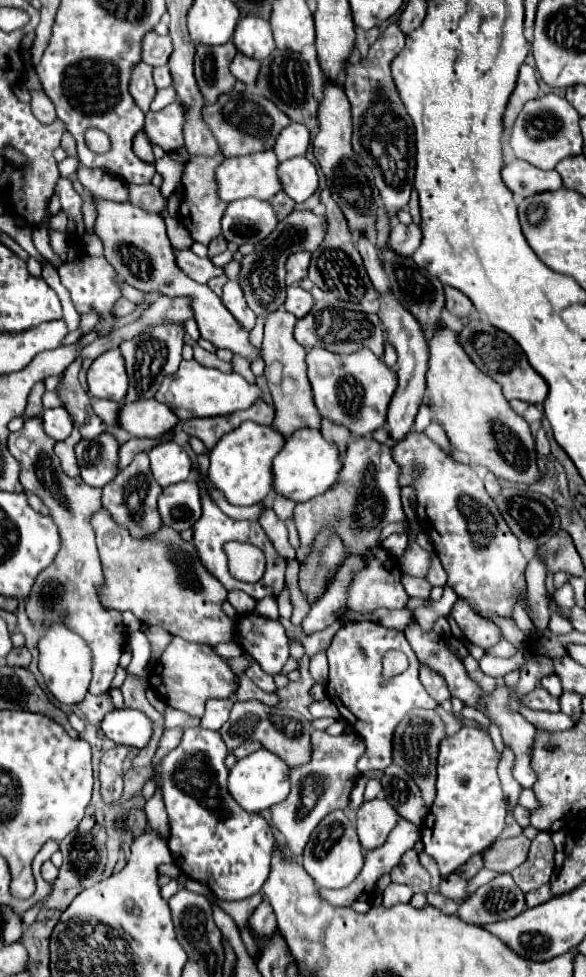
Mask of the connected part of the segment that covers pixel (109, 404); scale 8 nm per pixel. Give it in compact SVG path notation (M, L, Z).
M91 398L95 414L105 422L105 424L117 424L117 410L119 404L113 400L101 400L101 398Z

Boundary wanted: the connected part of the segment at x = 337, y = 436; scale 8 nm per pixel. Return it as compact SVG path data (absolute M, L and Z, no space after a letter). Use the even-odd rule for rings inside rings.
M323 418L323 426L321 426L321 434L327 438L327 440L333 440L333 444L337 444L337 448L341 448L341 458L345 456L345 448L347 448L347 440L349 440L349 432L339 426L339 424L333 424L329 420Z

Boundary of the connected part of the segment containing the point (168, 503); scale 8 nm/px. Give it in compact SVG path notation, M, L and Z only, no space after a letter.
M193 480L173 484L159 496L159 514L165 526L183 532L193 528L201 516L199 488Z

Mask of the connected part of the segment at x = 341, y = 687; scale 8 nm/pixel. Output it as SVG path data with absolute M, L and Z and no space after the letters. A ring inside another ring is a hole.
M357 622L343 626L335 634L331 646L327 648L327 658L327 694L335 702L339 712L341 706L351 712L347 714L347 720L351 720L353 730L365 740L365 754L357 762L359 772L363 774L367 770L385 770L393 762L393 732L403 720L403 716L415 708L434 709L438 706L419 682L419 662L415 652L411 650L407 638L401 632L383 628L375 622ZM361 648L365 650L365 656L361 654ZM389 648L401 650L409 658L407 670L393 678L385 678L381 666L381 658Z

